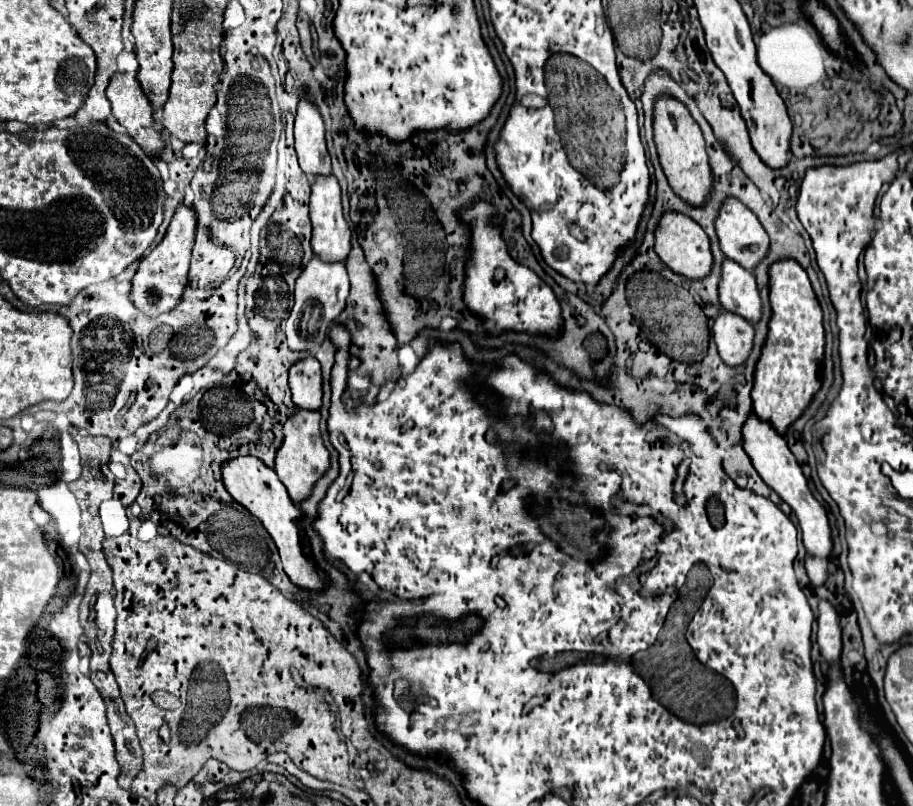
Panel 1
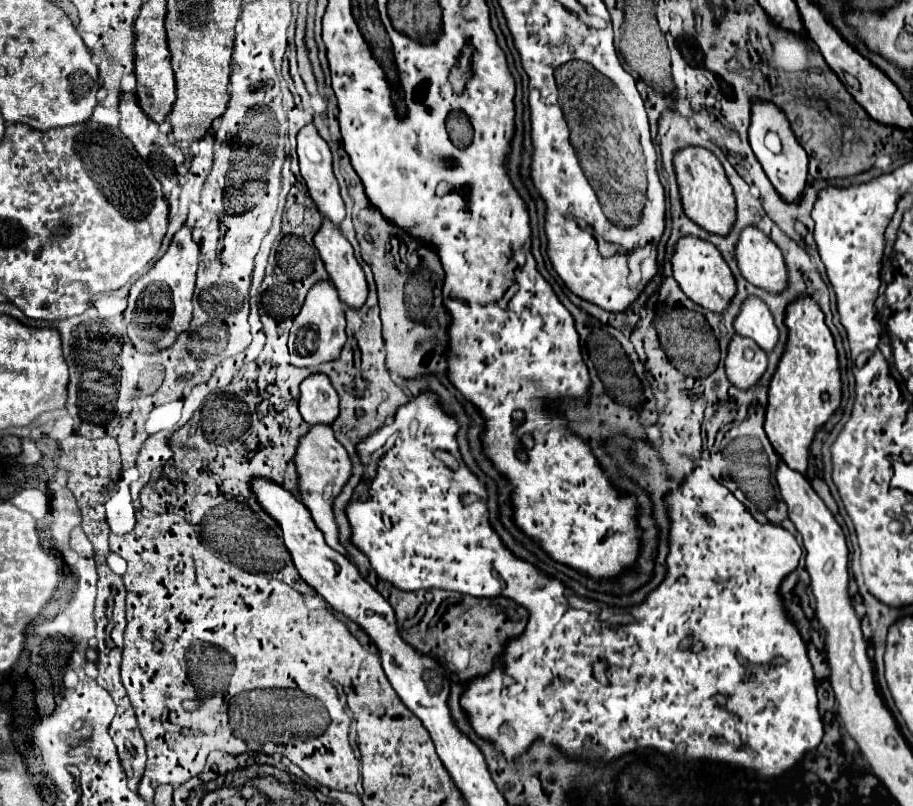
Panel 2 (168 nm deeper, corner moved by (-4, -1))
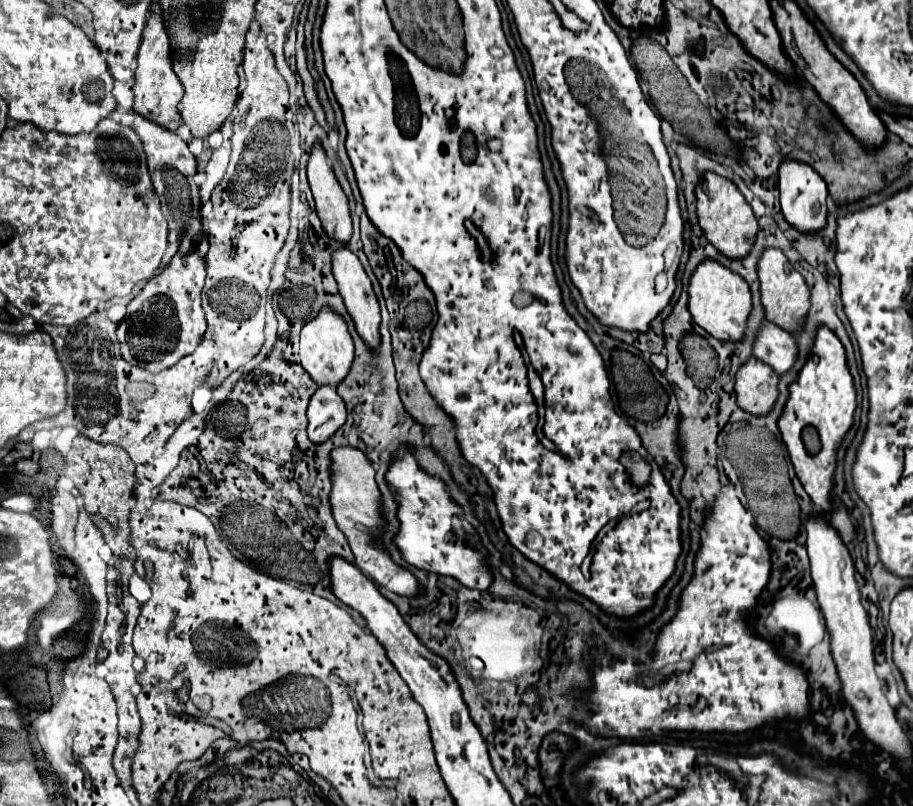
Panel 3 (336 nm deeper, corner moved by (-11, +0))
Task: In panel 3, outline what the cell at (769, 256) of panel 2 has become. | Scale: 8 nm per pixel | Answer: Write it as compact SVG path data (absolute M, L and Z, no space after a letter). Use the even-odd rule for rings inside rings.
M765 249L759 263L757 263L757 275L761 283L761 301L765 307L765 317L779 327L787 329L789 333L795 333L803 327L805 315L809 311L809 287L801 273L797 273L789 259L779 249Z

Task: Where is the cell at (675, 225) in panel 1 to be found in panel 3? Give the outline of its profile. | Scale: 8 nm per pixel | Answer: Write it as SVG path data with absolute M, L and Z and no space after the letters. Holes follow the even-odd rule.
M703 259L689 279L689 311L693 321L699 323L709 335L723 341L743 339L745 319L751 311L751 291L747 281L729 267L715 263L715 259Z

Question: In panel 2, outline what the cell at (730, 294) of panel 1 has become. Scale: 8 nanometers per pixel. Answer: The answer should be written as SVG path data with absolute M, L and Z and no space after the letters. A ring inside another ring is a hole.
M752 296L742 304L742 310L734 320L734 328L740 336L754 340L766 354L770 354L778 342L778 328L770 310L764 308L762 300Z

